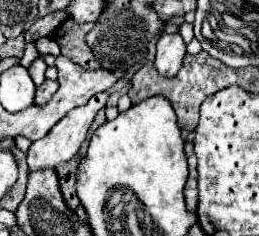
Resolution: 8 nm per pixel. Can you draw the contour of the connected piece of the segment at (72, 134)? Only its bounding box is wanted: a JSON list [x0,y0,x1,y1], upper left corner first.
[27,93,109,171]

